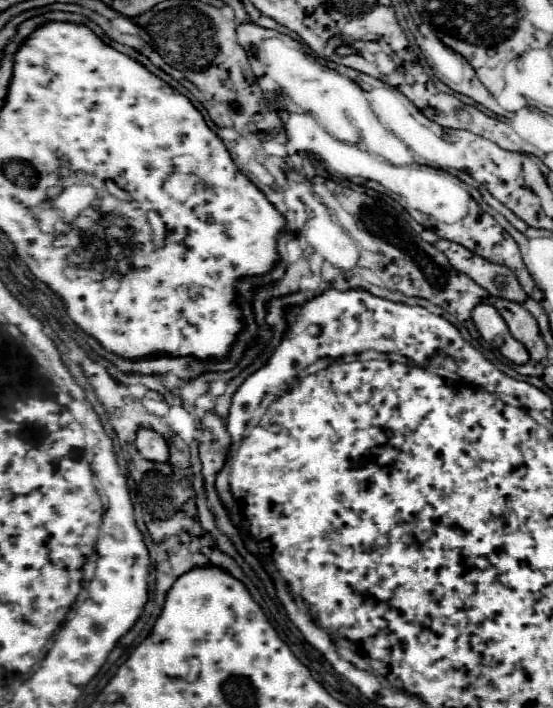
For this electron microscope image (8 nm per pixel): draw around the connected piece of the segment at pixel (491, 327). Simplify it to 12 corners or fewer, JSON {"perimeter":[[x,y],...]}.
{"perimeter":[[477,305],[481,337],[517,365],[529,361],[525,345],[509,333],[495,307]]}

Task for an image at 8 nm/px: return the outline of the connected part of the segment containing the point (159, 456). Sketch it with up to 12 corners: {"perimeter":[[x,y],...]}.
{"perimeter":[[153,429],[137,431],[139,455],[169,461],[169,445]]}

